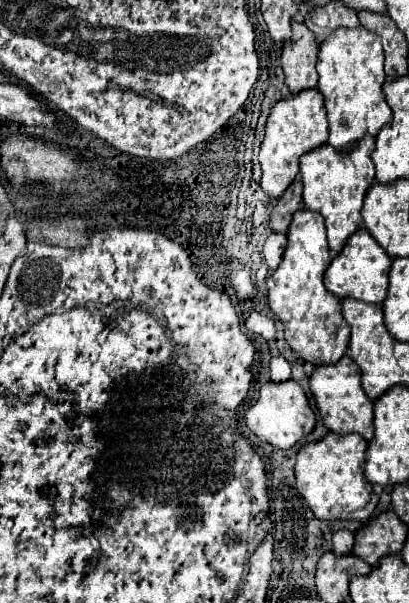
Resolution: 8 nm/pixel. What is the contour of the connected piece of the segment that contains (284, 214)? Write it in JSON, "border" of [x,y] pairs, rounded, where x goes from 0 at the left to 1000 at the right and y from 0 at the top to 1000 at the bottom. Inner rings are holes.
{"border":[[[716,300],[711,310],[697,317],[697,323],[677,333],[667,353],[663,353],[663,380],[672,386],[702,386],[711,373],[711,360],[721,350],[736,347],[736,300]]]}

